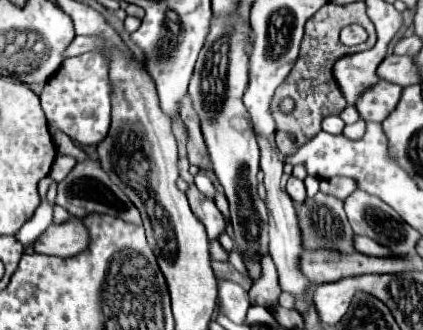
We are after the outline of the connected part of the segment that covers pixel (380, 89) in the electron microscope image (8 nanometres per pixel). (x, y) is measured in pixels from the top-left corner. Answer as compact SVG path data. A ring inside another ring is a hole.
M380 80L360 94L354 108L358 110L362 120L382 122L396 108L400 94L402 94L402 86L394 86L390 82Z

